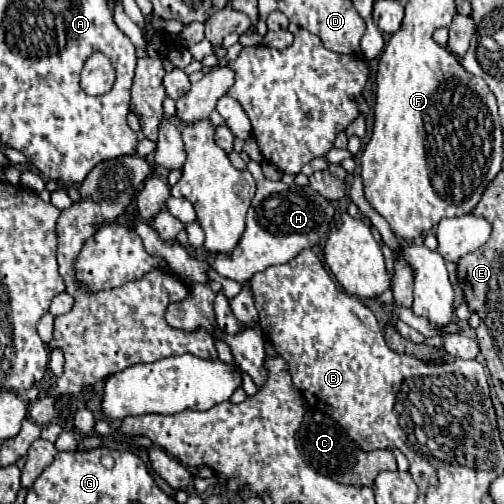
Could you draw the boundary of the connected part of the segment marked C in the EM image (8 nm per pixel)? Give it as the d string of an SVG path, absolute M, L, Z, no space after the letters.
M308 411L304 415L304 421L298 431L298 441L304 453L304 459L310 467L314 467L318 473L344 483L344 485L366 485L370 487L380 471L394 471L396 469L396 459L392 451L388 449L378 449L378 451L362 451L342 429L336 421L326 417L324 413L318 411Z

